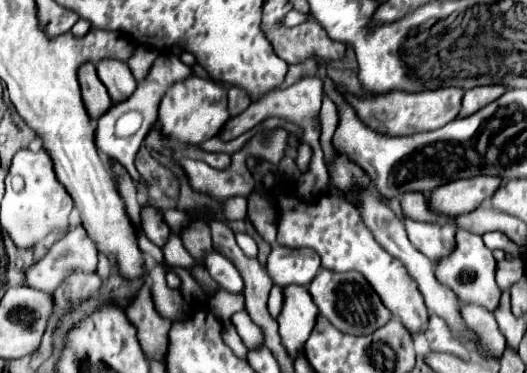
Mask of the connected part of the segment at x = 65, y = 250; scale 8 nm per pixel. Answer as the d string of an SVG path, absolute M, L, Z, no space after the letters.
M82 225L72 227L66 231L66 235L50 247L50 251L34 265L30 265L24 273L24 285L38 289L38 291L46 291L52 293L72 271L84 271L84 273L92 273L96 271L96 263L98 263L98 253L96 253L96 243L90 239L90 235L86 233L86 229Z

